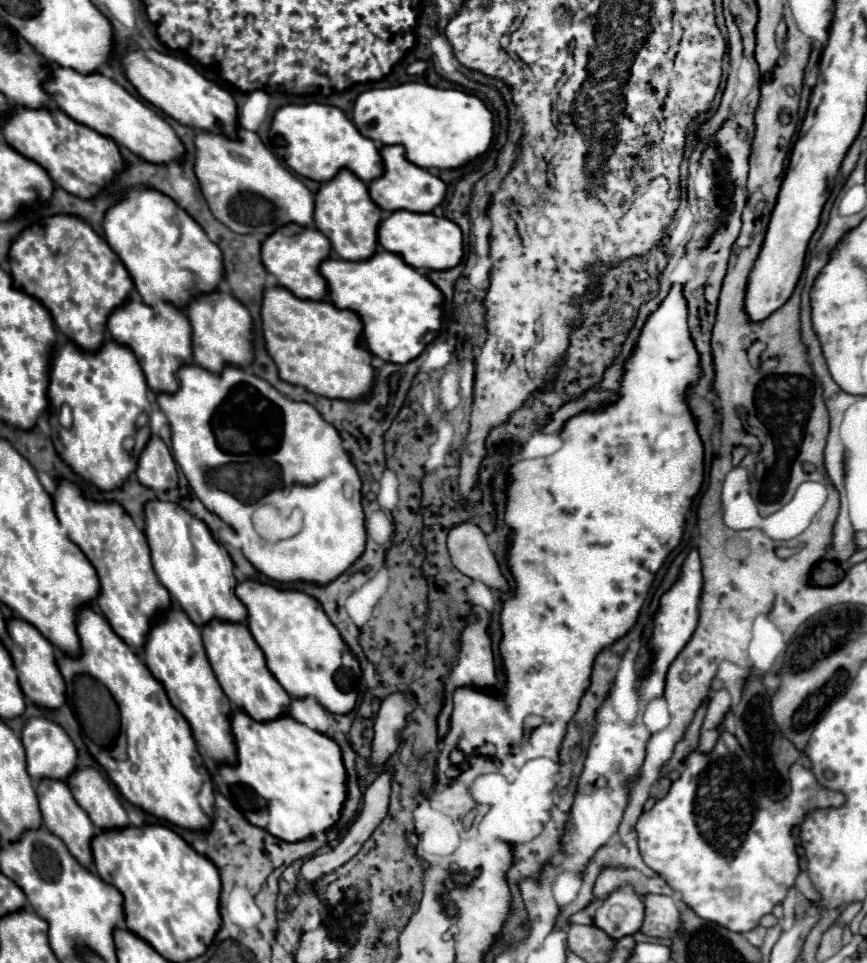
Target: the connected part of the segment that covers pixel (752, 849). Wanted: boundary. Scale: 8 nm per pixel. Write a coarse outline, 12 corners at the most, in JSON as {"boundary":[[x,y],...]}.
{"boundary":[[731,732],[637,820],[699,918],[749,932],[799,874],[791,836],[843,806],[809,768],[755,794]]}

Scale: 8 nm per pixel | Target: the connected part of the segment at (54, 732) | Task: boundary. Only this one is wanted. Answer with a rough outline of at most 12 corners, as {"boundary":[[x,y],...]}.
{"boundary":[[29,718],[21,740],[33,780],[65,780],[77,748],[57,722]]}

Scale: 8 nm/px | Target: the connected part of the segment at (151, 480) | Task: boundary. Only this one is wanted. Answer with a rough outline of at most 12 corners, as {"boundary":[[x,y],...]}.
{"boundary":[[159,436],[137,460],[139,482],[153,490],[177,486],[175,460]]}

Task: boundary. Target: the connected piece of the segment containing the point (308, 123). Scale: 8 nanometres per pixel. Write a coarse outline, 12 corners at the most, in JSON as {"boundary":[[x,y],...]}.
{"boundary":[[327,104],[281,106],[271,150],[303,178],[383,174],[375,142]]}

